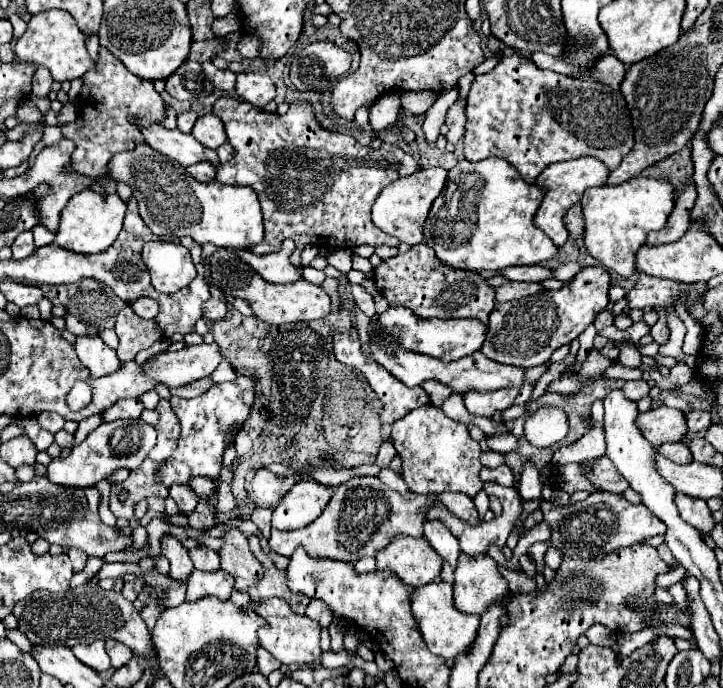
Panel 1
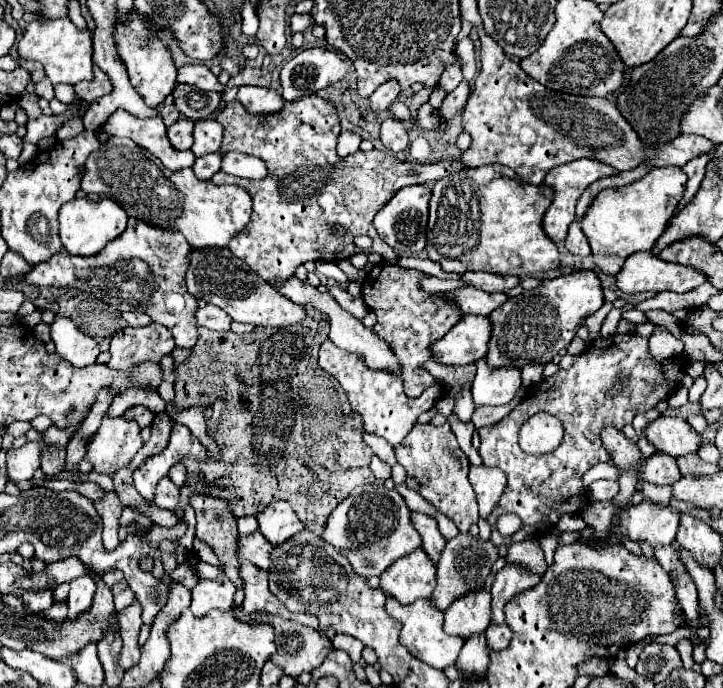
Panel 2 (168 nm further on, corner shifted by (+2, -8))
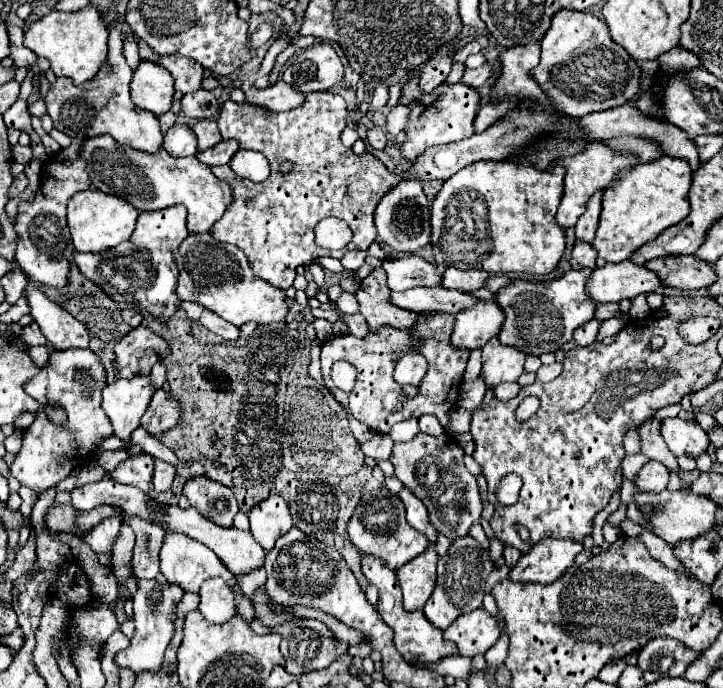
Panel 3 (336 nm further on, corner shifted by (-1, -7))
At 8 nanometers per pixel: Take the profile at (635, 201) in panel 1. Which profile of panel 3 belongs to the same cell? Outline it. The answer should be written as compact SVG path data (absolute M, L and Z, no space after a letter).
M663 156L649 164L623 170L613 184L605 188L603 208L599 216L593 246L597 256L607 262L623 262L633 256L645 242L657 238L669 226L681 222L689 214L689 188L693 172L687 160Z

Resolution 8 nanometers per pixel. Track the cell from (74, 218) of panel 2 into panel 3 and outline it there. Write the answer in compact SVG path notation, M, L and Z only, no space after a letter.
M99 190L77 192L67 204L67 224L75 250L79 252L101 252L117 246L119 242L125 242L133 234L137 216L139 212L129 202L111 194L103 194Z

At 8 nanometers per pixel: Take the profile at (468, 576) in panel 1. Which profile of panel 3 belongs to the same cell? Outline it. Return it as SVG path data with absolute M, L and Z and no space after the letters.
M477 608L453 622L449 630L443 632L445 640L451 640L457 644L461 656L477 656L485 654L501 636L501 630L497 622L483 610Z

